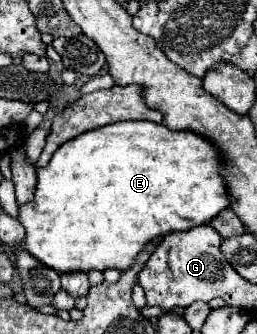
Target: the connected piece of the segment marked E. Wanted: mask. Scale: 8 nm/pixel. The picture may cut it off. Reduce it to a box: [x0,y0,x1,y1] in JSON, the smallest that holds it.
[19,122,229,274]

